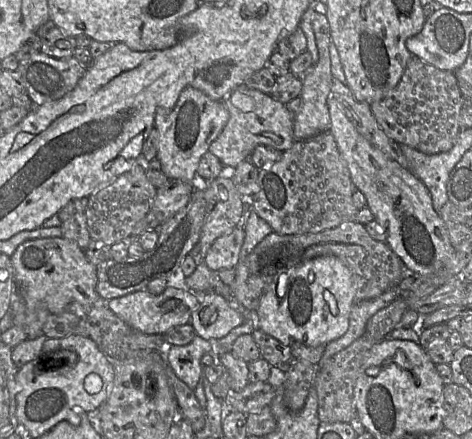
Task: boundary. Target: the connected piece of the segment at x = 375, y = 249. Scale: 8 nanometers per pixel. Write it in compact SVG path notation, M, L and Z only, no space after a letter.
M346 221L337 227L317 233L287 235L278 234L273 231L267 235L247 257L239 260L235 268L235 280L230 285L232 298L239 302L246 310L256 311L262 297L270 289L275 278L298 264L320 256L335 256L350 269L356 281L355 303L376 298L388 289L397 286L406 275L414 274L407 269L403 261L392 251L386 242L373 239L363 224L356 221Z

